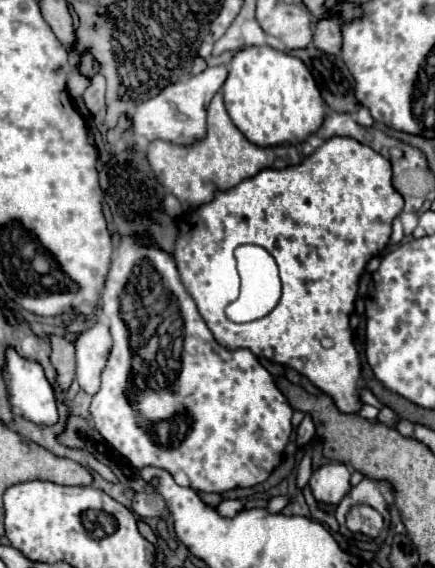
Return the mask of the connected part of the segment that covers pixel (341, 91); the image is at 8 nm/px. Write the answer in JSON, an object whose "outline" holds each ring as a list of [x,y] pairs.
{"outline":[[[315,47],[287,51],[299,57],[311,69],[313,77],[317,79],[317,87],[325,99],[325,103],[337,113],[351,113],[355,115],[359,103],[353,95],[353,83],[347,69],[343,69],[343,61],[335,55],[327,55]]]}

